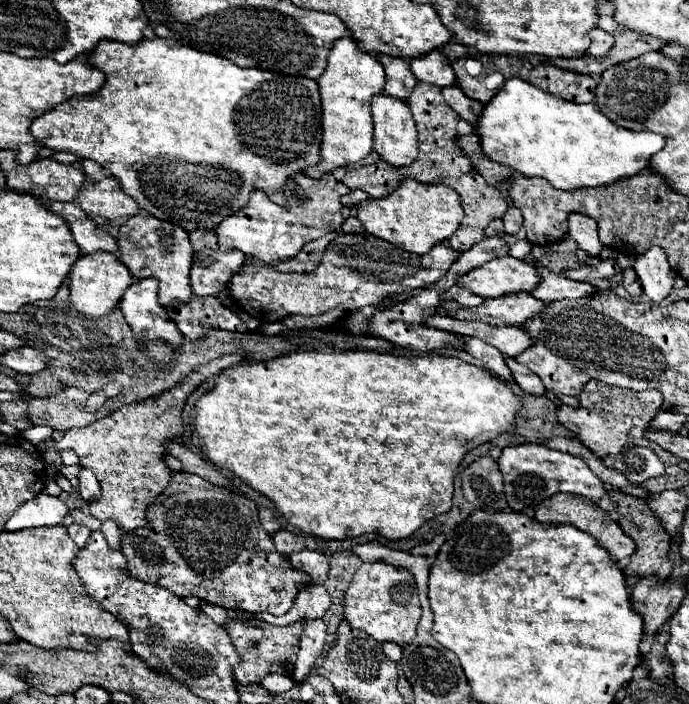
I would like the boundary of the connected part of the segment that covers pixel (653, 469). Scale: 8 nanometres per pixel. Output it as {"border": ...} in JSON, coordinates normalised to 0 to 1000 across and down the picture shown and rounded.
{"border":[[[909,632],[897,649],[877,649],[880,663],[897,666],[917,689],[929,689],[943,678],[958,678],[964,661],[955,646],[938,635]]]}

